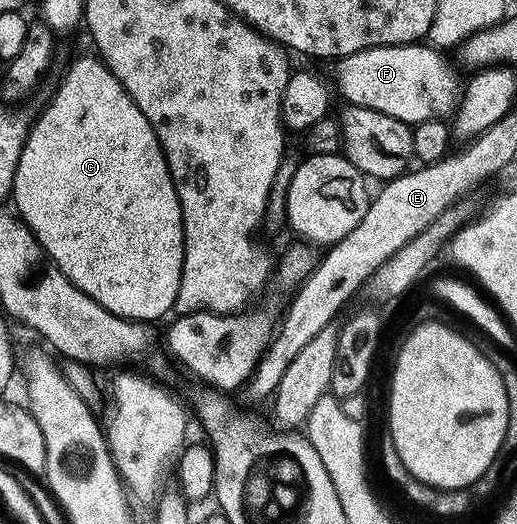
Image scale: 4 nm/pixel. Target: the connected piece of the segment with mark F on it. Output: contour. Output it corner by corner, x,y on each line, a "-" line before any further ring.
411,44
409,46
373,46
367,50
361,50
355,54
350,54
346,58
337,59
336,65
338,66
334,70
334,82
333,85
336,87
338,85
338,90
340,93
346,97
345,101
351,106
367,106
372,108
376,112
384,112
388,116
393,118
399,118
401,122
409,122
411,124
417,124
420,122
429,122
435,116
446,116
442,114
447,114
447,116
453,115
455,113
456,107
460,101
460,82
458,86
458,78
454,75
454,70
452,67
446,63
445,53
439,52
435,47
429,44

